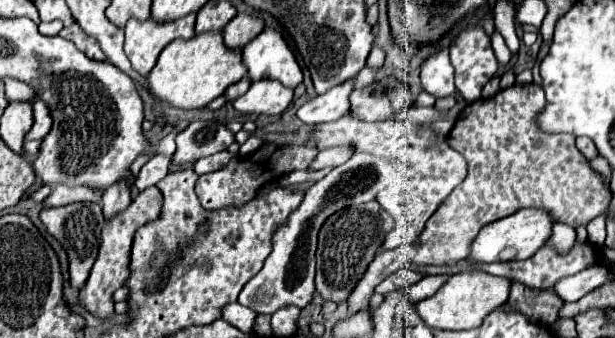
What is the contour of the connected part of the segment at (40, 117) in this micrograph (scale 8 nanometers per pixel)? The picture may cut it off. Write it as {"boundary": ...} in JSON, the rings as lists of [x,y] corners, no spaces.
{"boundary":[[[36,101],[34,103],[34,125],[32,129],[26,133],[24,141],[34,141],[34,139],[42,139],[48,131],[50,131],[52,119],[48,113],[48,107],[44,105],[44,101]]]}

